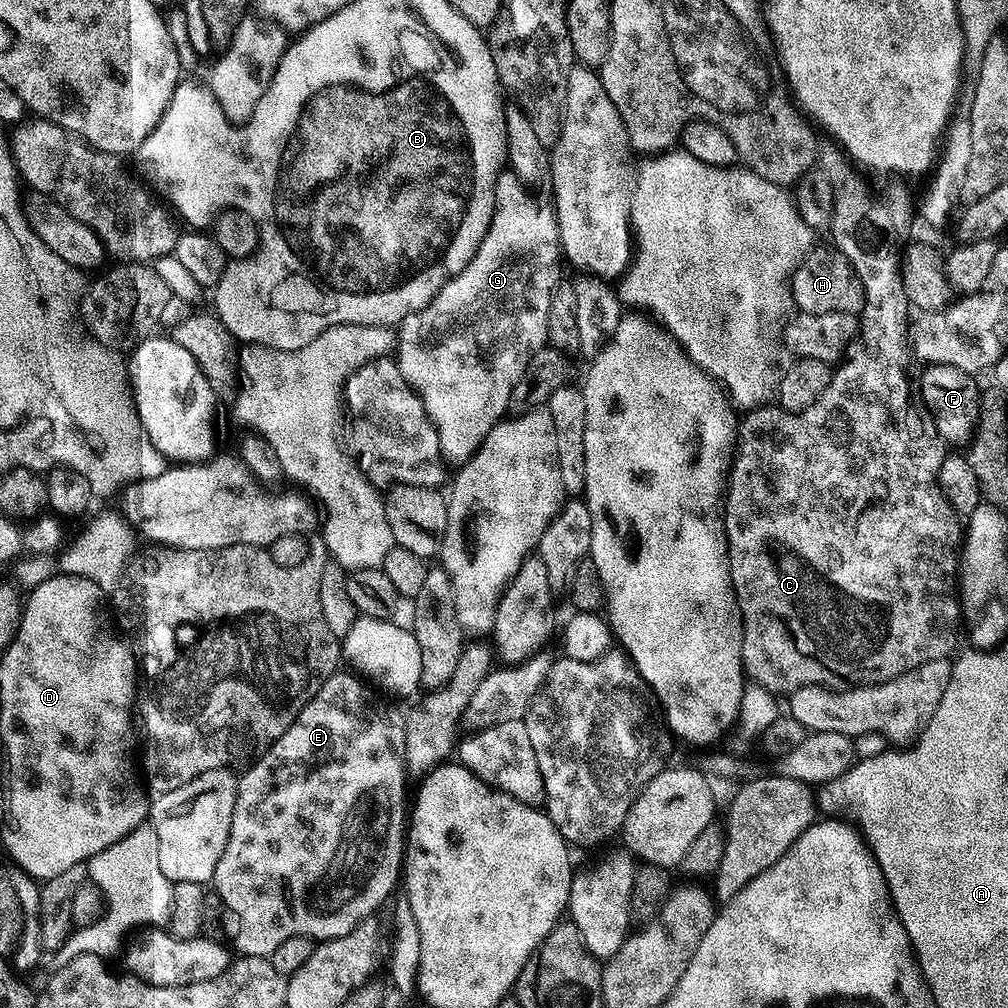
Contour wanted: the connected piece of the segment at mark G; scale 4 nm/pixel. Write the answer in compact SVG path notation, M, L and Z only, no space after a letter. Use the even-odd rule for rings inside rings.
M511 170L501 171L500 176L496 179L496 209L492 211L492 221L478 246L478 250L474 254L474 258L470 258L470 262L460 273L456 276L451 276L444 283L442 290L438 290L438 294L425 308L407 316L398 325L398 331L396 332L394 359L397 366L402 370L402 376L406 378L408 385L419 394L434 430L438 430L440 455L449 465L459 466L465 464L482 446L486 434L490 434L490 430L494 425L505 419L508 412L510 394L514 390L514 386L518 386L518 378L522 378L522 374L528 368L528 363L531 362L533 354L541 352L548 344L546 320L550 318L550 298L554 294L556 287L562 283L562 276L560 276L560 264L562 265L560 227L556 221L555 211L551 207L543 208L528 193L527 187L529 188L529 185L517 173Z

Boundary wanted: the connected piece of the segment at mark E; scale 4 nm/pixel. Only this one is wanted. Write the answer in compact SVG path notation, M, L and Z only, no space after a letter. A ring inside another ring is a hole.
M348 670L337 671L336 675L321 686L318 694L314 694L309 700L307 706L296 715L294 722L286 730L286 734L282 734L282 738L278 738L266 751L261 752L258 759L251 766L243 769L242 775L236 782L236 801L234 802L234 818L230 822L230 838L226 842L226 850L222 850L222 858L218 858L218 866L214 870L212 879L210 881L211 887L220 895L220 903L230 915L236 919L236 924L228 924L226 928L226 936L230 941L232 939L231 947L237 948L237 953L240 956L262 956L270 958L274 954L274 950L278 950L278 946L282 946L282 942L286 942L286 938L294 938L295 936L308 936L313 942L322 940L333 940L342 934L350 934L350 930L354 930L358 926L358 922L365 920L367 916L379 913L379 908L383 906L384 899L391 897L397 891L398 885L402 880L402 865L404 862L404 849L406 847L406 804L404 808L404 780L406 781L406 769L404 766L404 739L406 738L406 730L404 729L404 721L406 719L405 713L399 712L396 708L391 708L387 704L387 699L381 698L359 675L353 674Z

